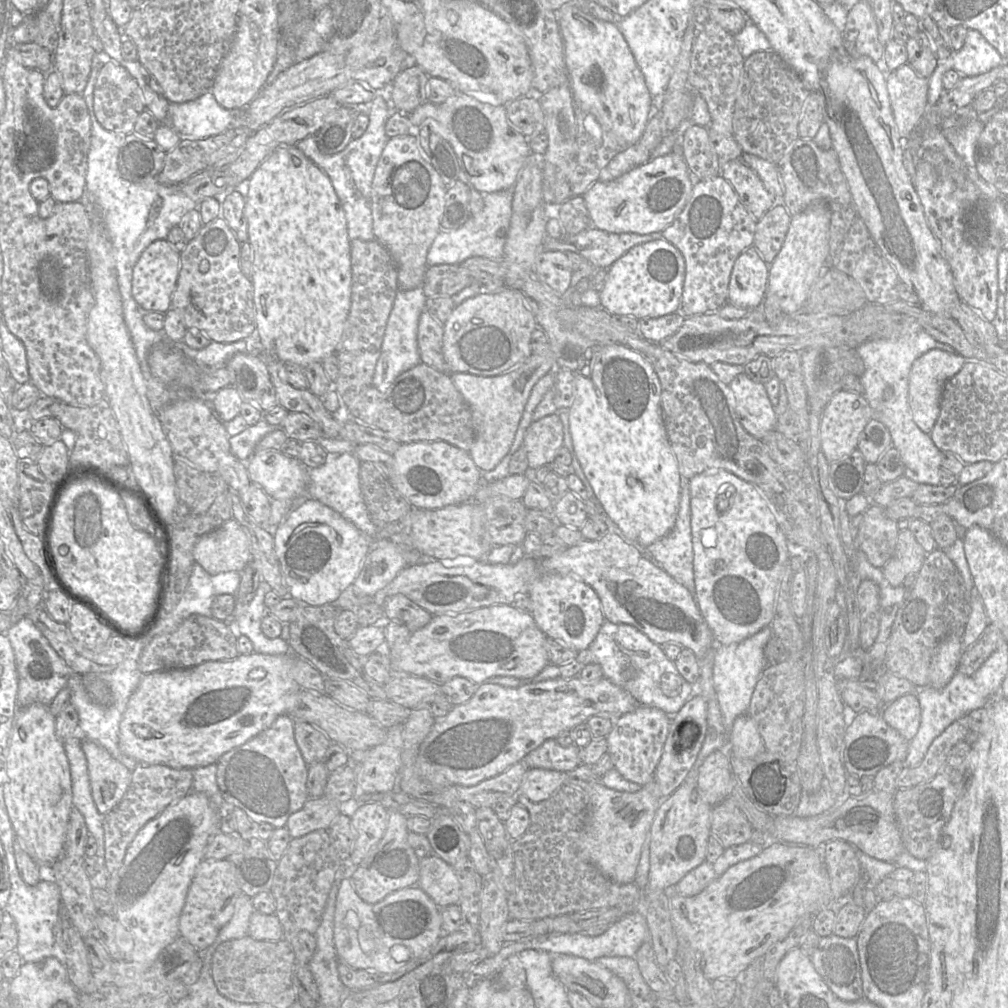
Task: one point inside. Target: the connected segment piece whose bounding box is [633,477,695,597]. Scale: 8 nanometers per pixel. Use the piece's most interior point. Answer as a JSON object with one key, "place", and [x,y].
{"place":[673,553]}

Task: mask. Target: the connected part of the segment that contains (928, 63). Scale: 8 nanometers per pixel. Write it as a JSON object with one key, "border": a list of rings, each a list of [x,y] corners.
{"border":[[[924,30],[909,38],[906,43],[907,63],[920,76],[928,79],[935,70],[938,59],[929,36]]]}

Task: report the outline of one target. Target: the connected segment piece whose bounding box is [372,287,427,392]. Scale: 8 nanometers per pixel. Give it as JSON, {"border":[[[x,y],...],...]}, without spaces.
{"border":[[[422,287],[406,291],[398,290],[387,320],[380,356],[373,375],[372,386],[378,391],[385,392],[399,375],[421,363],[417,333],[419,318],[425,310],[426,300]]]}

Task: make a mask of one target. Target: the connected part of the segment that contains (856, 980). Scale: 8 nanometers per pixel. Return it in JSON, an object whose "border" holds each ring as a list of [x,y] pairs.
{"border":[[[831,934],[820,938],[818,947],[810,956],[810,960],[816,972],[837,998],[845,1002],[863,999],[861,965],[856,937],[842,938]]]}

